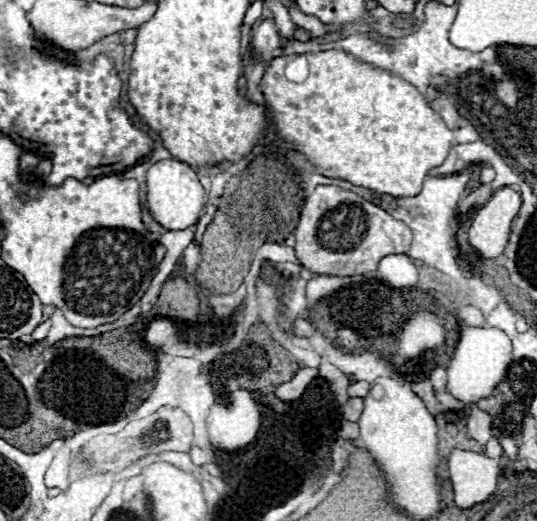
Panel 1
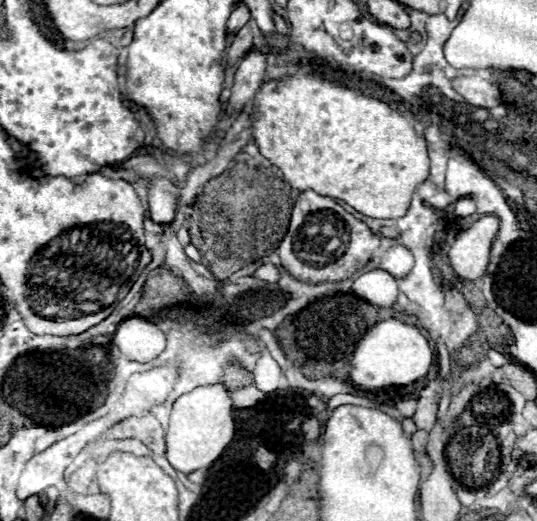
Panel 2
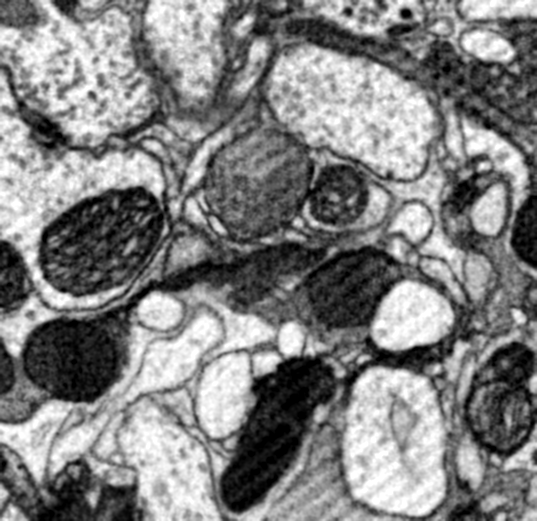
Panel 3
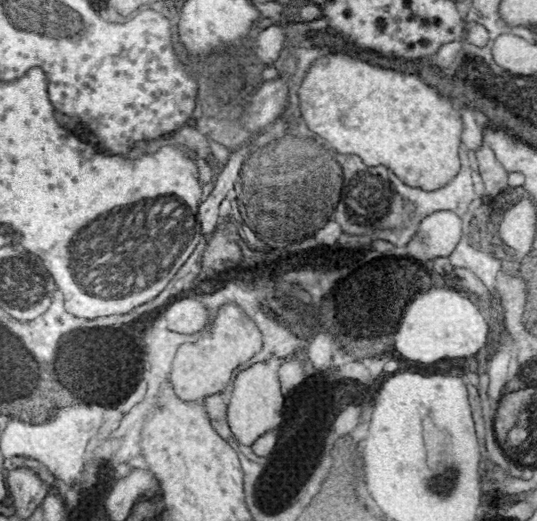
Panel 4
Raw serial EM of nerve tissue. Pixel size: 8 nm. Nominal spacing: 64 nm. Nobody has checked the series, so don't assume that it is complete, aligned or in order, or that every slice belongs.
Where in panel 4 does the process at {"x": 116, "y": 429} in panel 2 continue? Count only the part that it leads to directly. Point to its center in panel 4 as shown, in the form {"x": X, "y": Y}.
{"x": 217, "y": 409}

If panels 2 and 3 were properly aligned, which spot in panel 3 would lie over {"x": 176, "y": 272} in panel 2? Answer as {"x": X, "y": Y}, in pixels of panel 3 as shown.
{"x": 196, "y": 240}

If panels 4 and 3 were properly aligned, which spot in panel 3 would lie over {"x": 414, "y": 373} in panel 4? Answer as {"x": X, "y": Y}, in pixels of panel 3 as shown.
{"x": 384, "y": 364}

